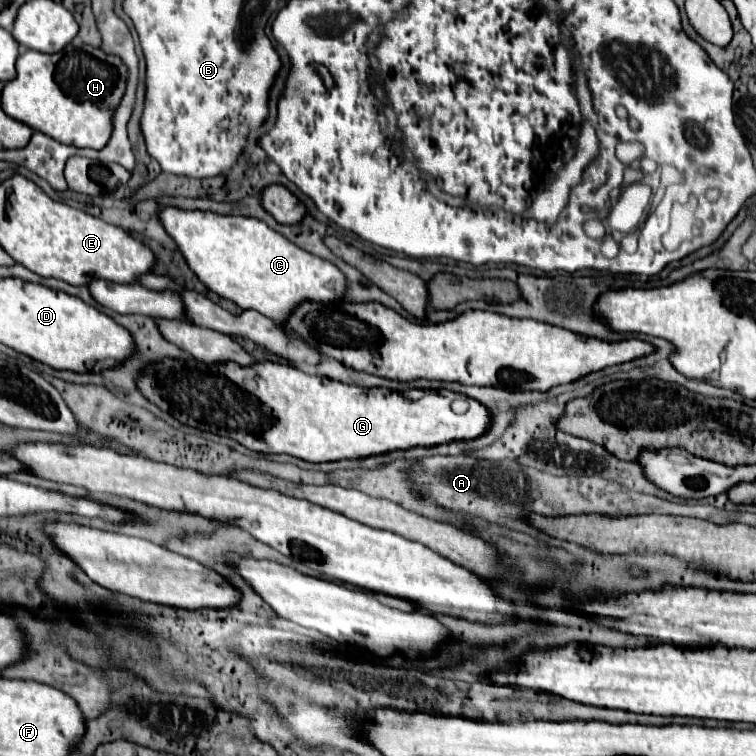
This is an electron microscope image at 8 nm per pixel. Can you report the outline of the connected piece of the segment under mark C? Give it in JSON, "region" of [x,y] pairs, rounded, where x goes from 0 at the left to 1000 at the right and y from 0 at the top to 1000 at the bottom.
{"region":[[[216,274],[210,287],[221,308],[231,313],[255,361],[279,385],[311,398],[319,409],[337,409],[364,427],[377,427],[401,398],[438,401],[456,396],[459,369],[448,353],[401,332],[337,287],[239,279],[231,274]]]}

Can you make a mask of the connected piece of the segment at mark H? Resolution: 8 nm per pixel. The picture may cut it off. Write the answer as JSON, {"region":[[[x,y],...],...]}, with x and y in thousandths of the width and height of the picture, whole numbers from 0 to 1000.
{"region":[[[91,57],[83,67],[70,73],[36,67],[33,73],[25,75],[22,102],[12,107],[4,118],[4,128],[1,128],[4,147],[12,155],[44,168],[46,173],[54,173],[75,184],[78,189],[136,197],[149,176],[149,149],[157,142],[157,134],[163,131],[165,115],[168,115],[168,99],[171,99],[168,86],[155,73],[144,73],[131,62],[120,62],[110,57],[107,62],[99,62]]]}

